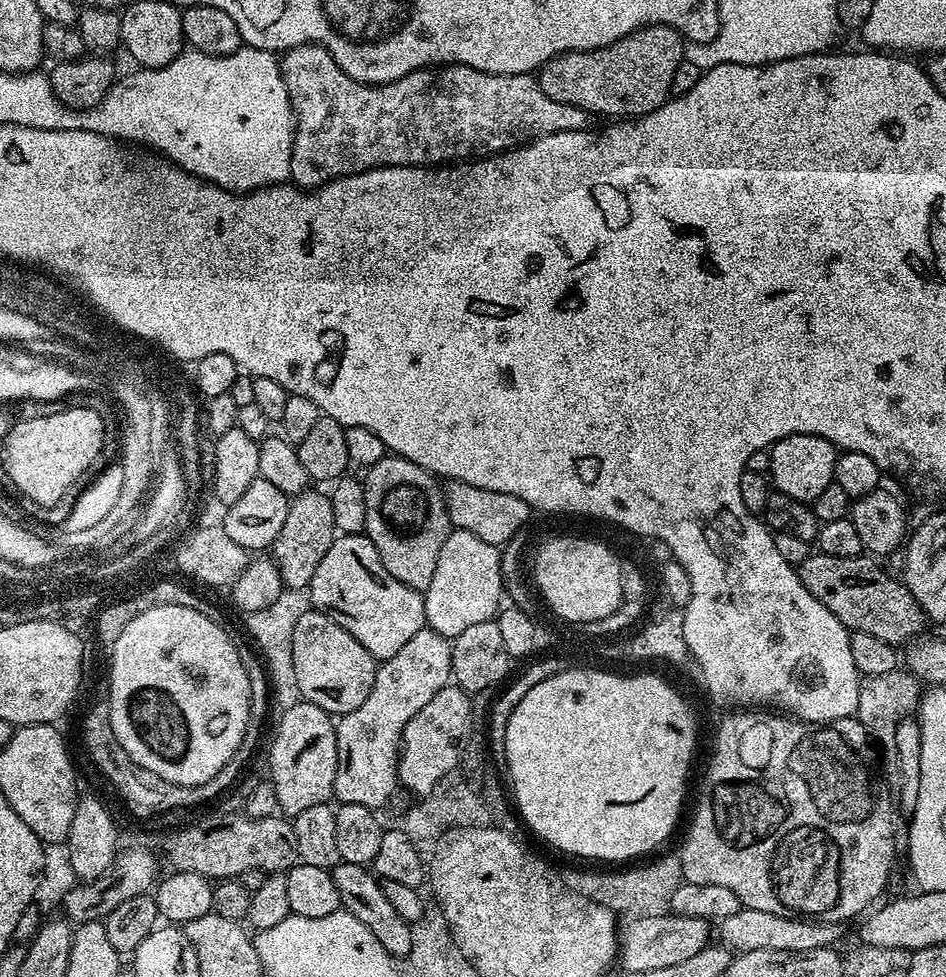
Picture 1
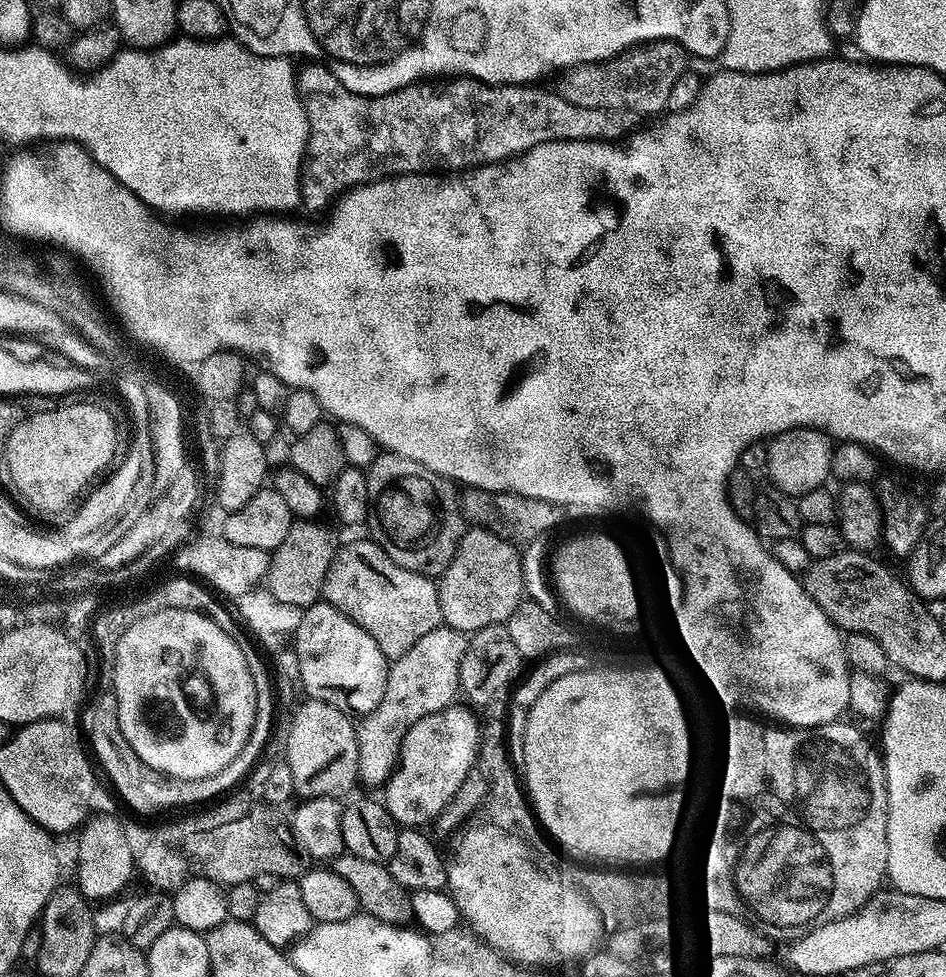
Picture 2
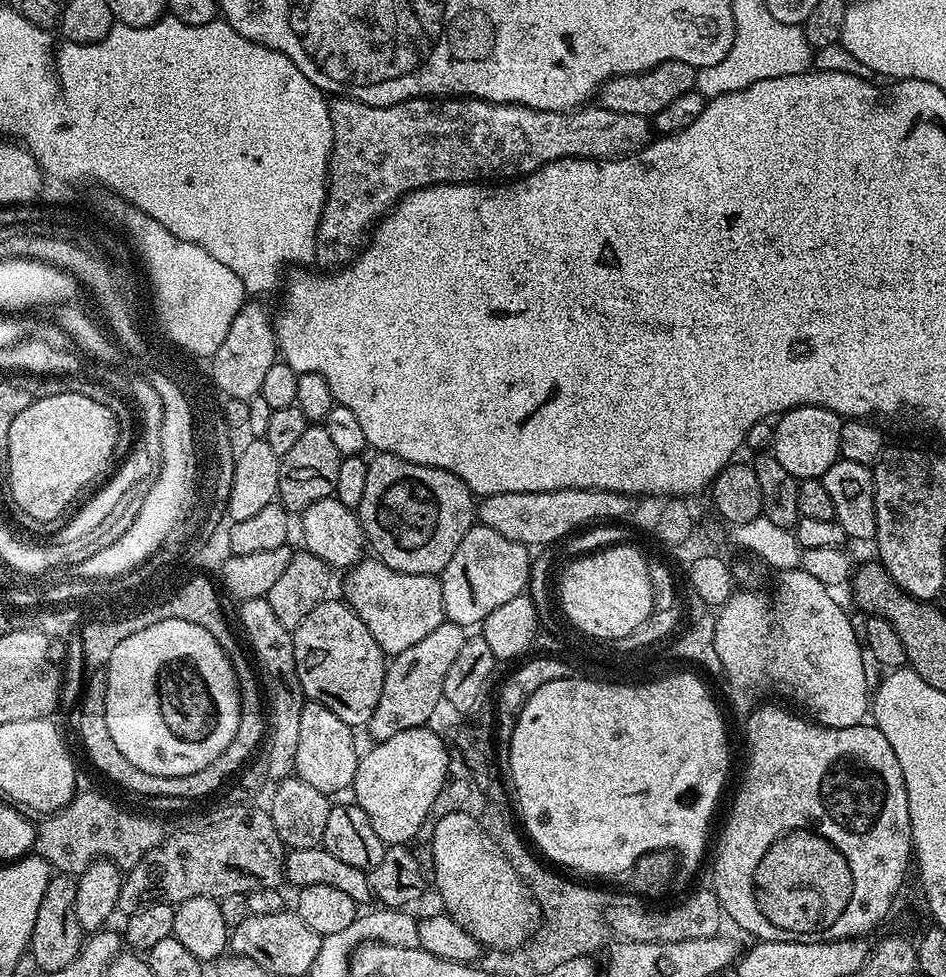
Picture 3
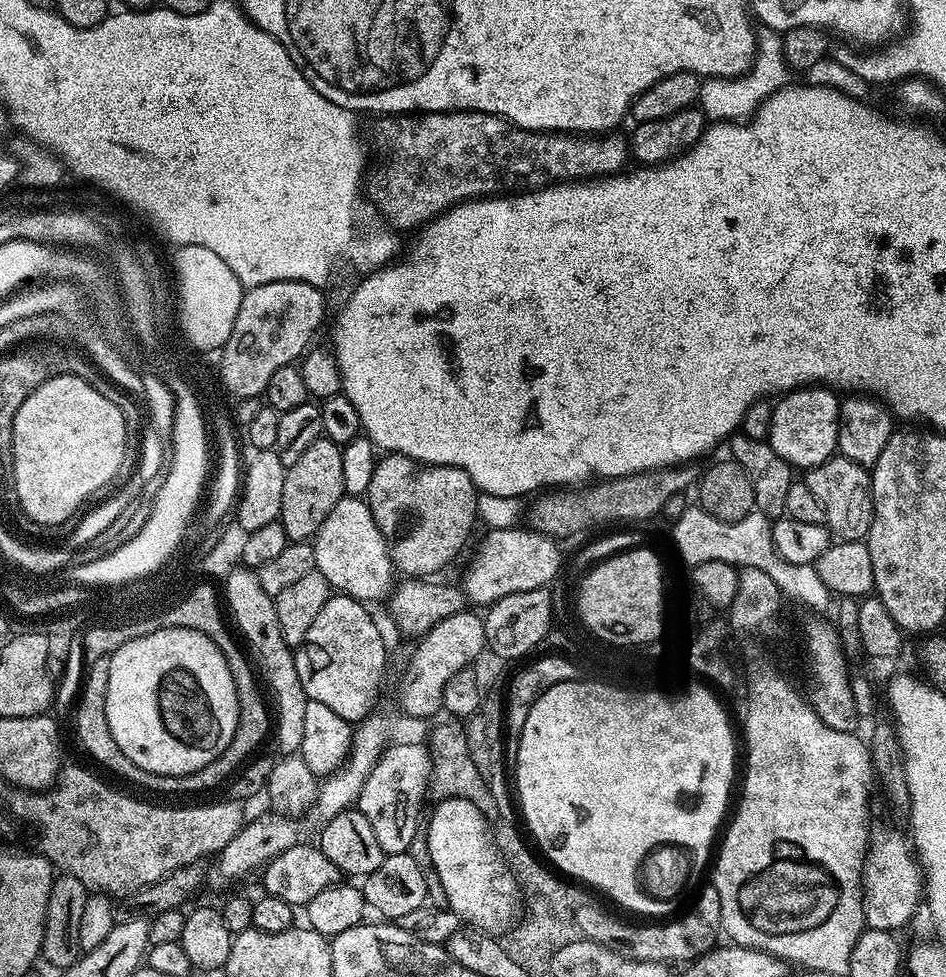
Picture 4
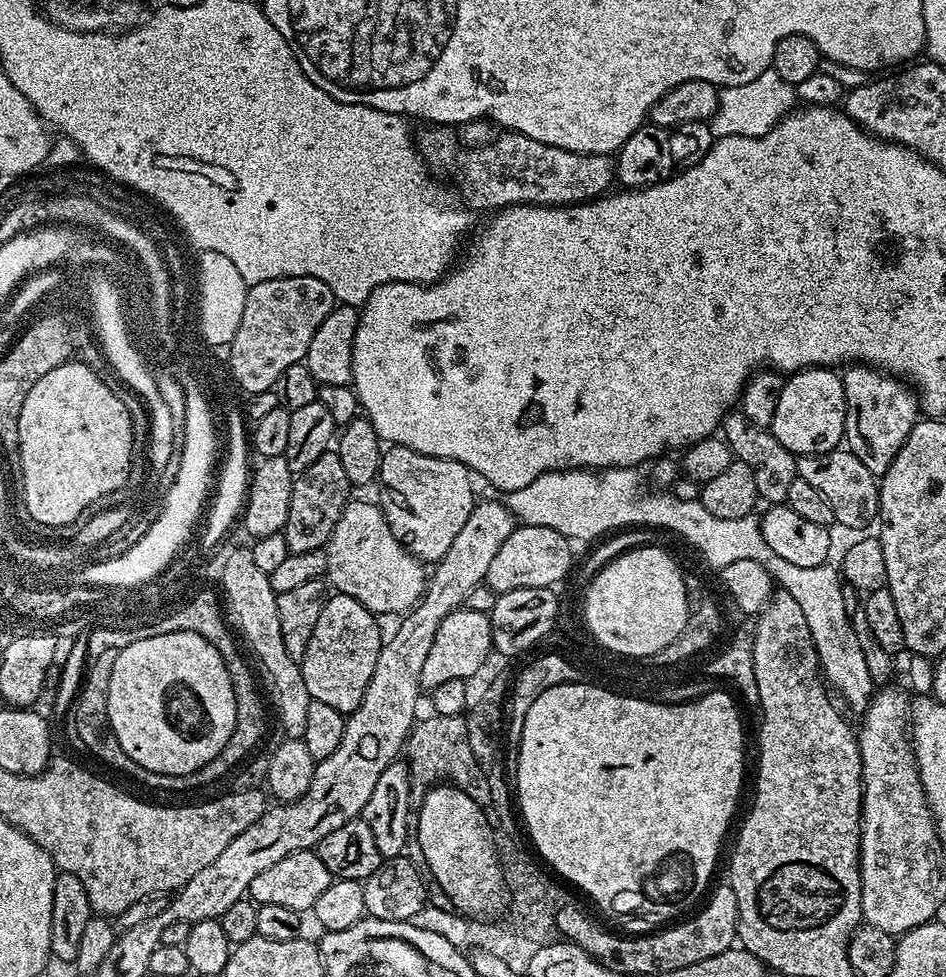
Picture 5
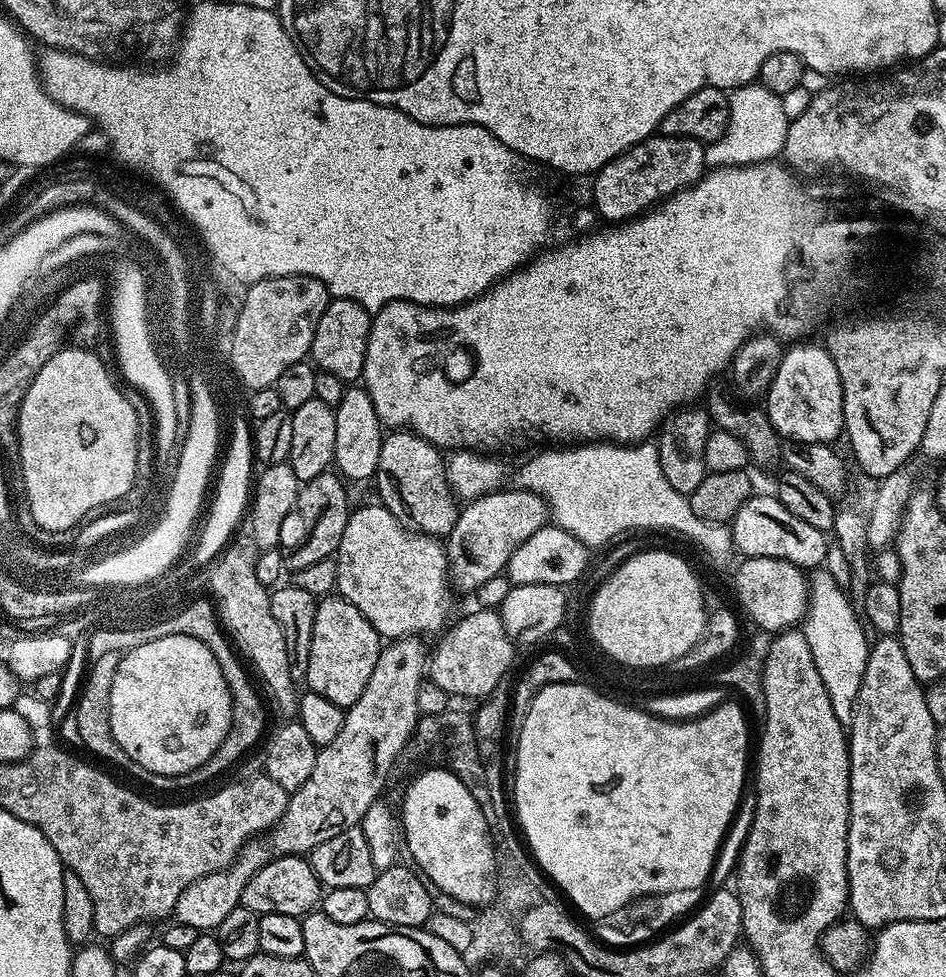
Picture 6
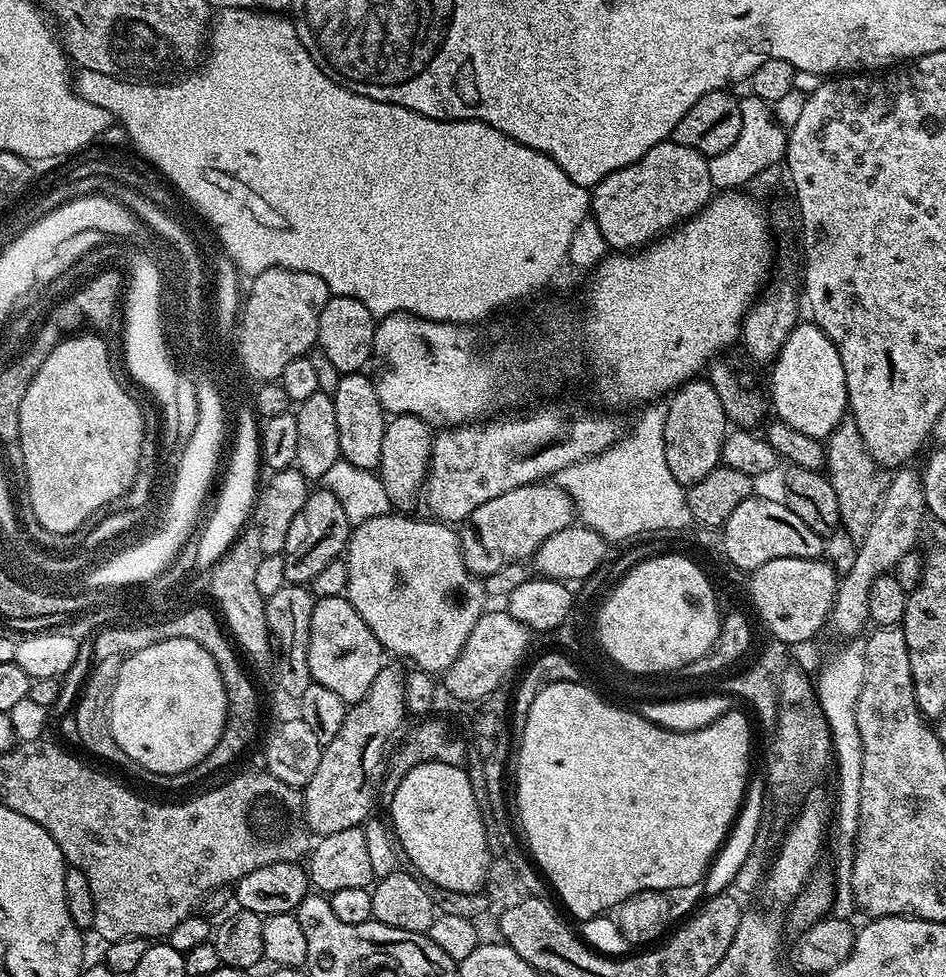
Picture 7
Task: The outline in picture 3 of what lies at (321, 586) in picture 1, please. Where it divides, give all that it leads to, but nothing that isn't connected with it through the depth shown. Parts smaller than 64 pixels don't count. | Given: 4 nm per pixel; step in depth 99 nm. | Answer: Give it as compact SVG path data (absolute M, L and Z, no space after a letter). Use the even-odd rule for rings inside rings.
M379 558L361 559L360 563L353 568L347 569L344 580L343 599L348 607L353 608L366 622L366 630L374 634L374 642L384 651L385 657L391 658L402 654L402 650L410 650L414 642L422 642L426 634L438 630L440 624L445 623L444 602L442 596L442 586L436 576L423 576L422 574L406 574L386 566Z

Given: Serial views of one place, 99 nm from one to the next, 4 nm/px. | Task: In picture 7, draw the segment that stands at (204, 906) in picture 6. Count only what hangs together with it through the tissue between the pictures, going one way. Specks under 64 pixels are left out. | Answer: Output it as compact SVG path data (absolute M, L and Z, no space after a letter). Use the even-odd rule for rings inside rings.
M396 662L385 663L378 670L378 678L374 678L370 690L366 690L366 694L357 704L349 707L342 722L342 730L338 730L331 742L324 745L318 770L302 790L304 822L309 833L317 837L338 834L338 830L361 827L369 819L372 791L377 791L386 771L388 743L403 726L404 716L408 712L404 689L406 672L392 663Z

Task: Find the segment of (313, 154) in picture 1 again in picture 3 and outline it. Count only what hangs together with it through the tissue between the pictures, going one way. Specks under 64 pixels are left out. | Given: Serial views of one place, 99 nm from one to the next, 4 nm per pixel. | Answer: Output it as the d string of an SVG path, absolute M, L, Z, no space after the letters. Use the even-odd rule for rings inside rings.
M336 98L329 103L328 109L334 142L328 163L328 197L316 231L315 258L315 263L321 264L319 267L324 270L339 270L351 265L365 247L369 229L409 192L429 188L432 184L470 184L479 180L511 182L537 172L550 162L571 156L575 160L615 160L641 152L654 139L649 117L622 114L599 106L585 106L571 112L547 112L521 104L495 104L475 98L413 98L386 106Z

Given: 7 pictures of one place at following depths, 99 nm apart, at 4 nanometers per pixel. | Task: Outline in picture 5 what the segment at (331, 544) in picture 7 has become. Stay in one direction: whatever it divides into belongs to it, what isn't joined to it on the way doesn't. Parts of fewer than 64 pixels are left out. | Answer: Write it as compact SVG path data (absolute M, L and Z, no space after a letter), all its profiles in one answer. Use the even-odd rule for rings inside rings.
M334 450L324 452L322 458L306 466L306 470L293 479L290 514L283 530L289 553L309 552L327 545L334 526L338 526L338 518L342 518L342 510L348 505L348 491L350 485L342 466L342 458Z

